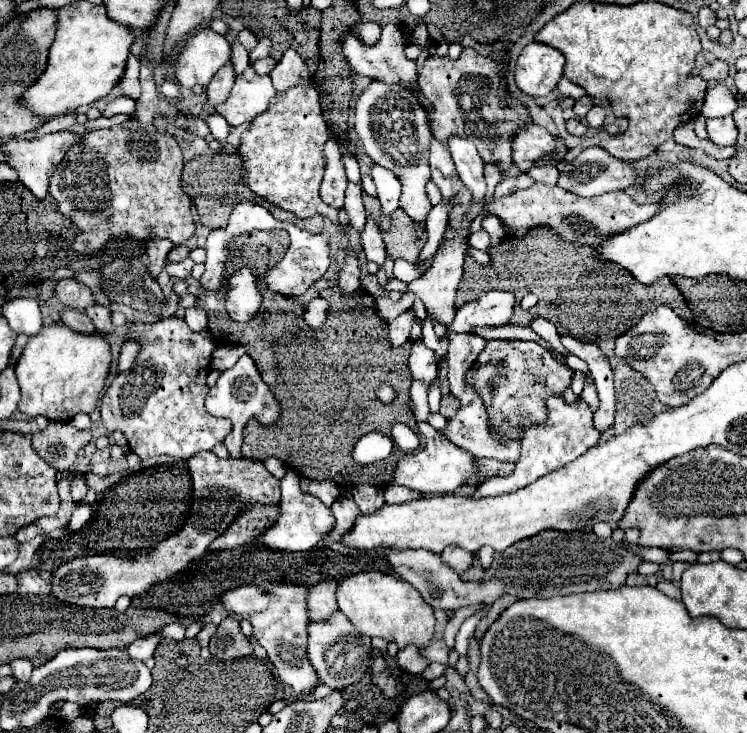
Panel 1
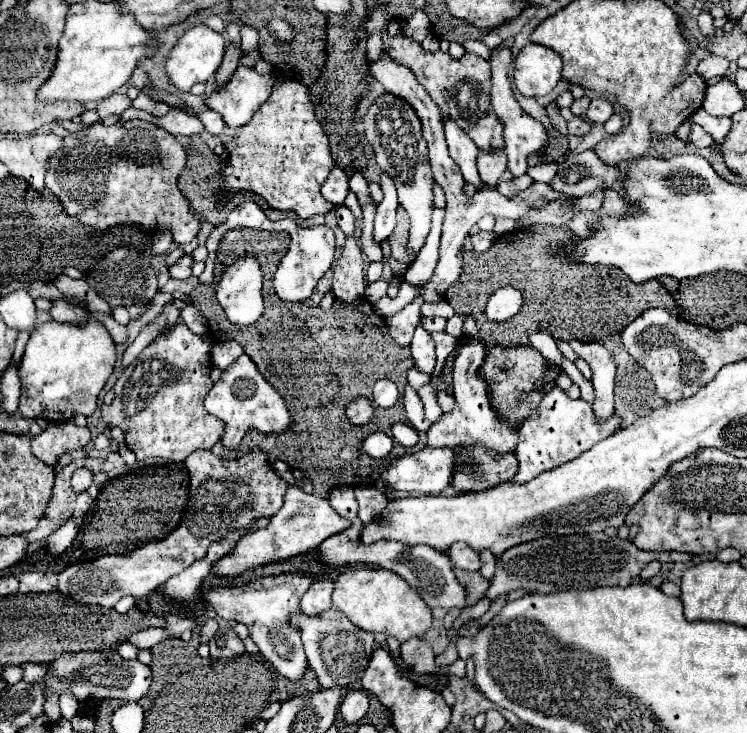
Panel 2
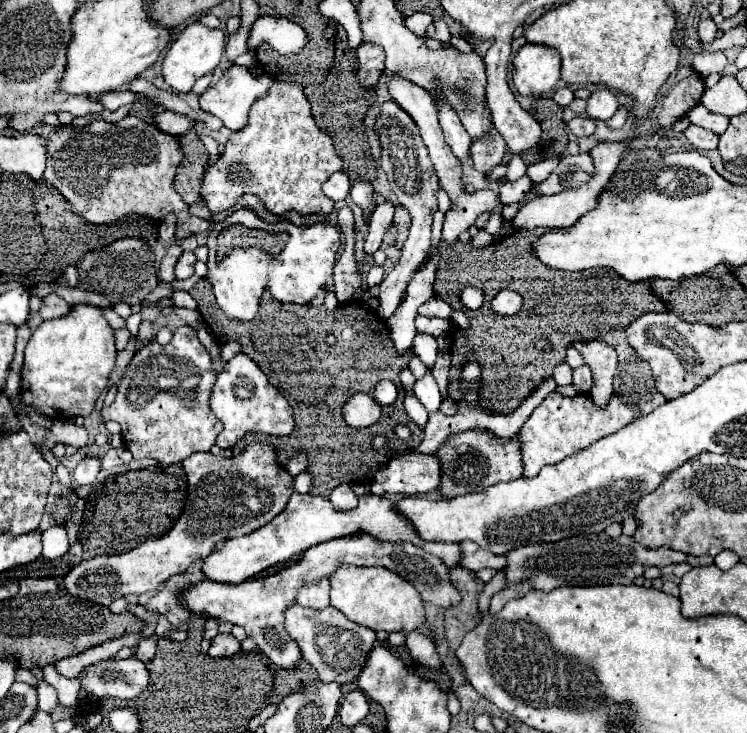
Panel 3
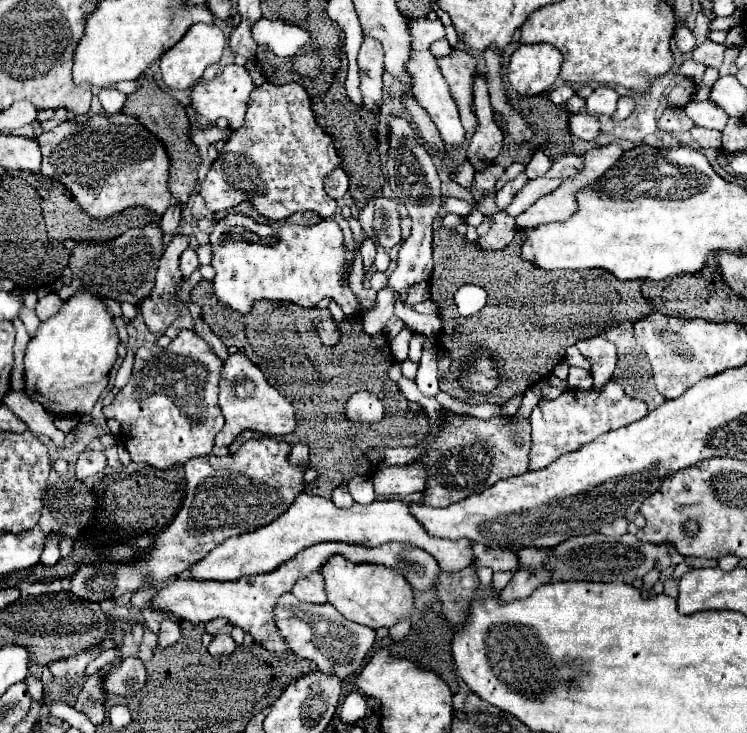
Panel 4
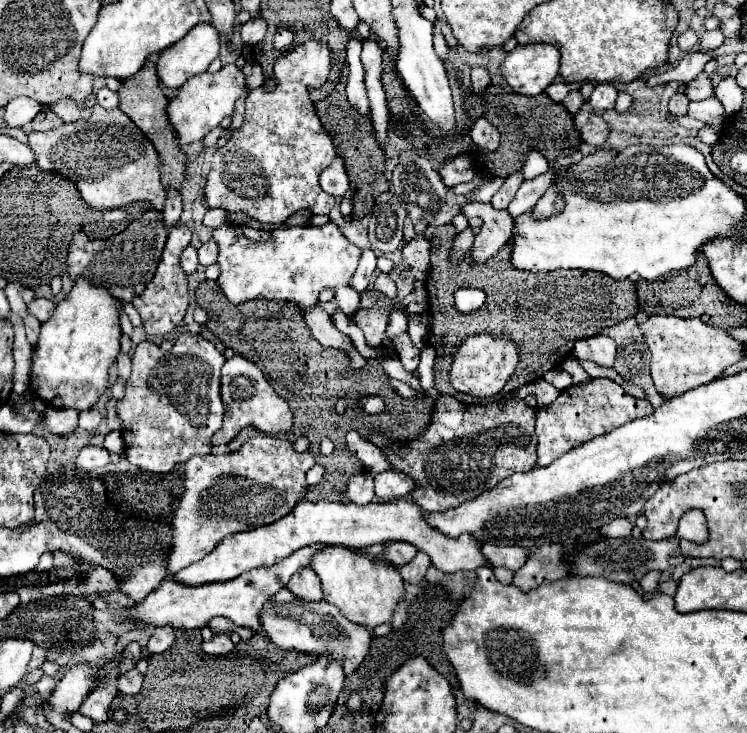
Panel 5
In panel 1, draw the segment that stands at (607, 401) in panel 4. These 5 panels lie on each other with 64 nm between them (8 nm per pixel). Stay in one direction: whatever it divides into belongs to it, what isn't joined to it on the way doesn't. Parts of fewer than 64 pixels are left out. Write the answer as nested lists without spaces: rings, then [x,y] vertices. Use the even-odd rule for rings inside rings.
[[[552,396],[546,400],[546,404],[548,404],[548,420],[540,426],[530,426],[524,432],[524,438],[520,440],[522,454],[520,454],[520,460],[516,462],[514,472],[508,478],[492,478],[486,484],[478,486],[470,495],[472,498],[479,499],[494,496],[494,494],[516,492],[518,488],[526,486],[528,482],[534,482],[540,476],[544,476],[556,468],[562,468],[564,464],[578,458],[580,454],[584,454],[588,448],[592,448],[598,442],[600,432],[594,430],[592,412],[584,400],[576,400],[574,404],[566,404],[564,398]]]

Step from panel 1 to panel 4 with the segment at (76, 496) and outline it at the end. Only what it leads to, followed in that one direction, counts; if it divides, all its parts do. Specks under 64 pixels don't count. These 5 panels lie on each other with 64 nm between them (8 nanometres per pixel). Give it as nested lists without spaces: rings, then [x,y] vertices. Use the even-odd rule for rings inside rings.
[[[86,450],[86,452],[80,454],[80,458],[76,462],[76,478],[86,480],[90,476],[96,476],[104,468],[106,468],[106,456],[102,452]]]

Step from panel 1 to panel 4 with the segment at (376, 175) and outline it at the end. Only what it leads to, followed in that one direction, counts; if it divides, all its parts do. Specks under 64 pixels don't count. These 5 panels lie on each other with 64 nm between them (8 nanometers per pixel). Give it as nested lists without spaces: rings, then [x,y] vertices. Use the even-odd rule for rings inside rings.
[[[368,238],[364,244],[362,244],[362,258],[364,258],[364,270],[368,272],[374,264],[374,256],[376,256],[376,242],[372,238]]]

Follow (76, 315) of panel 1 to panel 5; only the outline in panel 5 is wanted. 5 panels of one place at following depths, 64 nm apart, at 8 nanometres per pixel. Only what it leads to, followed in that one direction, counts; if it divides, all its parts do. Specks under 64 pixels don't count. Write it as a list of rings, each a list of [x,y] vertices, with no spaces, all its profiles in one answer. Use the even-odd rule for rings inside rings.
[[[36,298],[36,300],[28,306],[28,312],[34,314],[40,322],[46,322],[46,320],[52,316],[54,308],[56,308],[56,304],[54,304],[52,300],[48,300],[48,298]]]

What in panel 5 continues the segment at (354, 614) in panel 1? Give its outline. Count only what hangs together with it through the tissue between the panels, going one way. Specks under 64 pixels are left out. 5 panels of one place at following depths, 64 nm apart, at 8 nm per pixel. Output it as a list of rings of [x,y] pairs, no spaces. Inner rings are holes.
[[[330,546],[328,550],[316,554],[312,558],[312,570],[320,576],[324,600],[334,604],[350,622],[366,628],[390,624],[396,606],[406,600],[404,580],[396,568],[368,560],[366,556],[356,554],[344,546]]]

